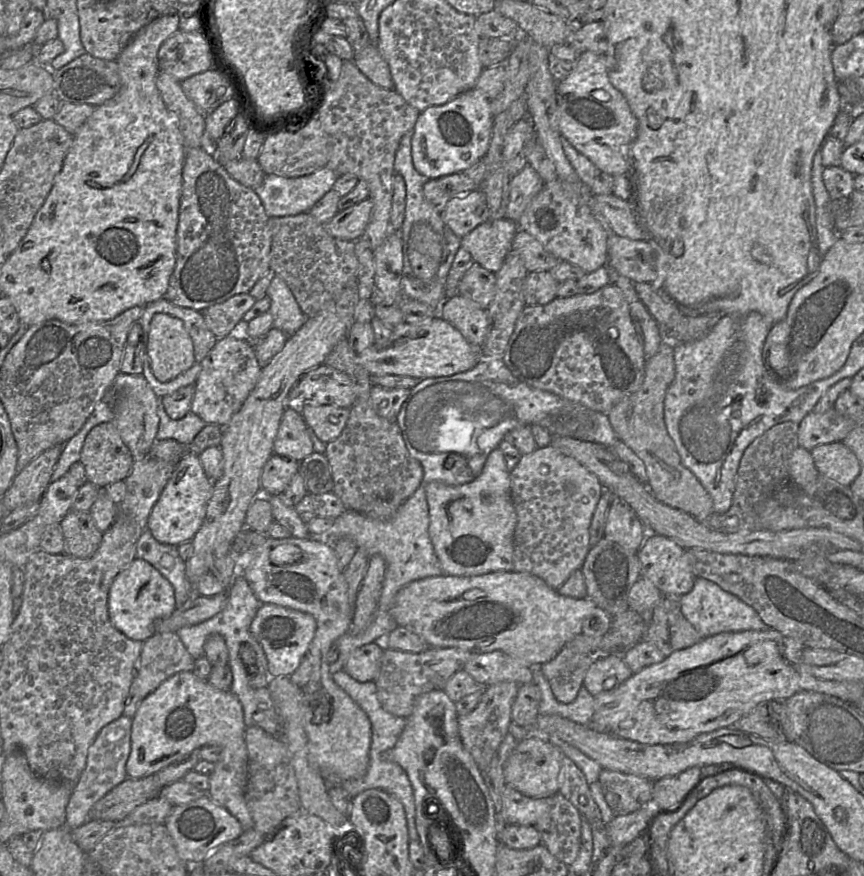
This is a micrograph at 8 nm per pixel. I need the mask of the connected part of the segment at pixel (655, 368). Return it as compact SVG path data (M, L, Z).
M672 341L661 342L658 351L652 357L646 359L644 379L640 388L636 392L634 392L633 394L629 395L628 397L620 401L618 404L616 404L608 413L608 419L611 424L612 429L614 430L619 440L622 441L626 446L628 446L643 461L645 468L646 468L646 473L647 473L647 487L653 493L655 498L669 507L681 510L685 513L692 515L698 521L704 521L707 517L709 517L711 514L714 513L712 498L709 495L709 493L706 491L706 489L702 486L702 484L697 479L697 477L682 464L680 456L677 452L676 446L666 430L666 426L664 422L664 398L665 398L667 388L669 387L669 385L671 384L671 382L673 381L675 377L675 365L674 365L674 358L673 358L673 346L675 344L677 343L672 342Z

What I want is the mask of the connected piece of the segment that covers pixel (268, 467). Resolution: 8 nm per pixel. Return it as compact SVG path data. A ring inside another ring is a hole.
M273 453L261 473L261 488L264 495L282 495L300 470L300 463L292 458Z

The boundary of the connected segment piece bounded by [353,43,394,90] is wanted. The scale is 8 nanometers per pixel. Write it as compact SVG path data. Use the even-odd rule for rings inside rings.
M370 43L361 52L354 52L353 61L371 82L384 89L394 90L389 66L376 45Z

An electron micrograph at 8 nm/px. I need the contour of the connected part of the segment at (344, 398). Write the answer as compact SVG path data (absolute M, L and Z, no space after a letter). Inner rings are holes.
M324 364L303 374L297 386L305 403L350 408L356 400L354 381L347 374Z

